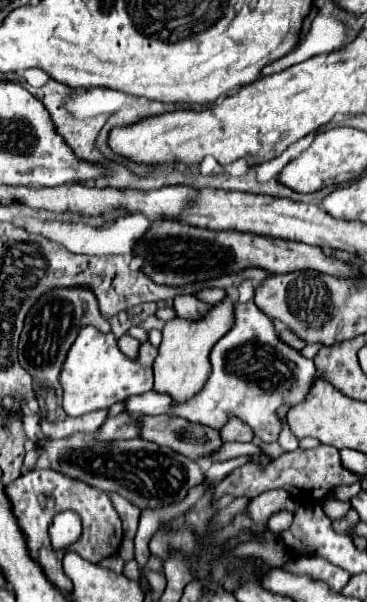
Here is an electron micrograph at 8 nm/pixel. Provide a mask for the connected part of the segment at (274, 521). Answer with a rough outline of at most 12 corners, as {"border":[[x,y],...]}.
{"border":[[279,511],[269,519],[269,531],[279,535],[293,523],[291,511]]}

